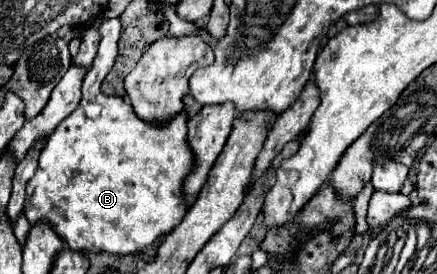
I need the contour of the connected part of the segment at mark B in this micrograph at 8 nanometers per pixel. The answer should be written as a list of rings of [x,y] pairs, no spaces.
[[[119,16],[105,18],[101,22],[101,44],[83,82],[83,100],[79,108],[49,136],[39,158],[39,168],[27,184],[27,200],[23,210],[29,222],[49,222],[71,250],[85,252],[95,246],[109,254],[133,254],[169,234],[183,220],[189,208],[183,196],[183,182],[193,172],[195,156],[187,144],[187,112],[183,110],[175,114],[167,124],[151,124],[141,120],[133,112],[131,104],[125,104],[117,96],[105,96],[99,92],[99,76],[107,76],[115,64],[121,28]]]

